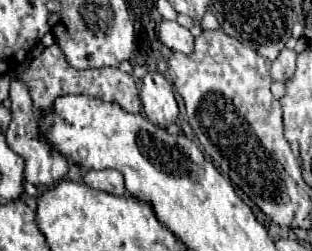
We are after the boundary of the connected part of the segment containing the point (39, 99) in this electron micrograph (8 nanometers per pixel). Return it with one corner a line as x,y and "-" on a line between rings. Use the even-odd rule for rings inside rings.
56,43
46,47
42,51
42,55
38,55
30,63
30,67
18,67
16,71
18,71
20,79
28,85
30,97
32,97
34,107
38,111
48,111
56,97
68,95
68,93
94,95
94,97
100,97
104,101
114,101
114,103
122,105
126,111
130,111
130,113
138,113
140,111
140,95
138,95
138,89
136,89
136,81
134,81
134,77
130,73
122,73
116,67
78,71
78,69
68,65
68,61
64,59
64,53
60,51
60,47

